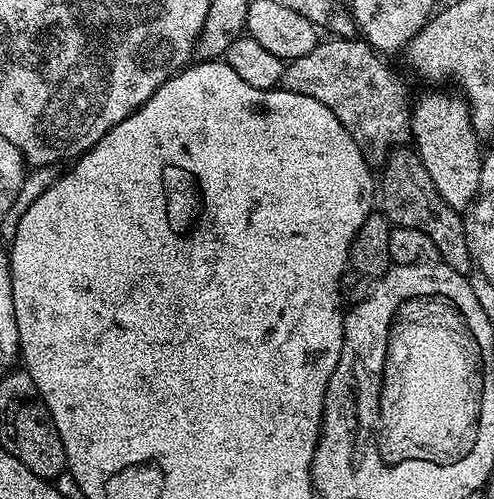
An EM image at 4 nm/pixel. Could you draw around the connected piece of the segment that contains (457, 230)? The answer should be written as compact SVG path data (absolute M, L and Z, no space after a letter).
M401 146L387 153L384 162L384 173L378 176L378 208L388 223L427 234L434 241L434 246L438 246L440 263L461 274L471 273L474 265L466 246L464 217L457 209L450 207L442 194L438 194L419 156L411 147Z

